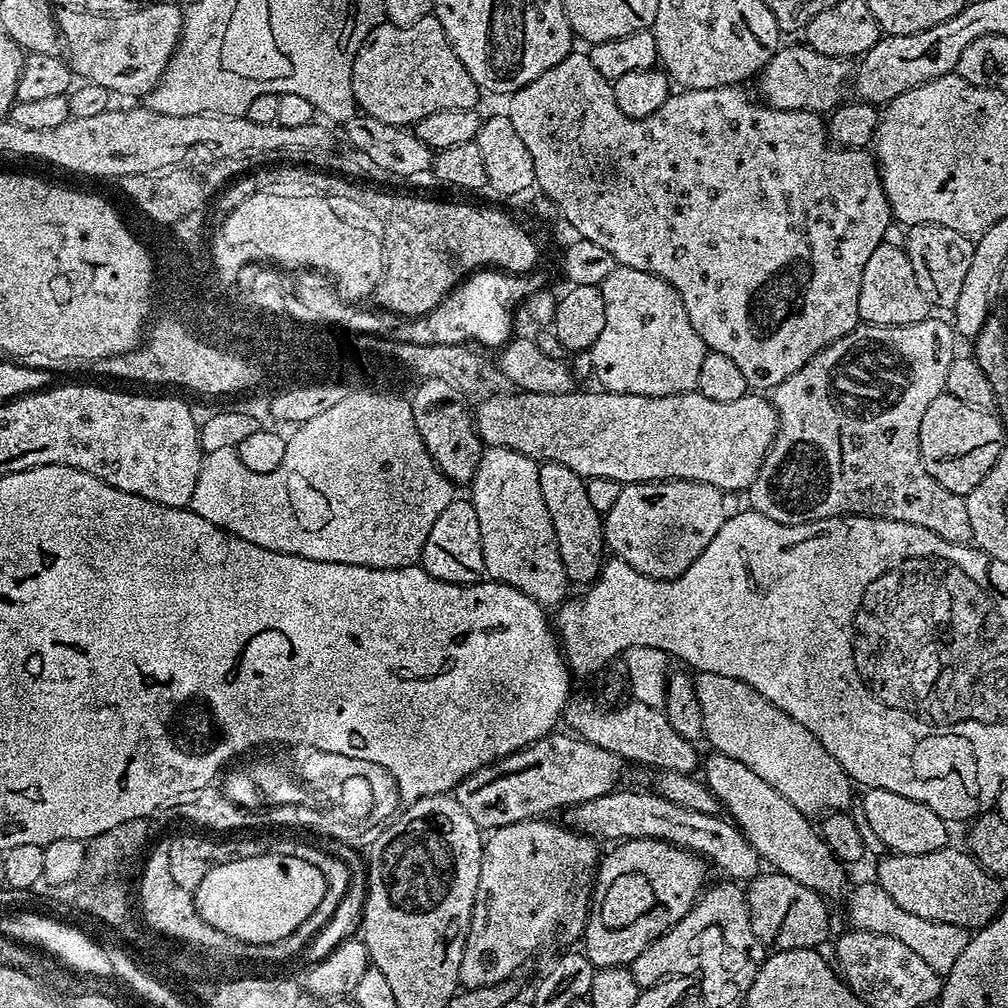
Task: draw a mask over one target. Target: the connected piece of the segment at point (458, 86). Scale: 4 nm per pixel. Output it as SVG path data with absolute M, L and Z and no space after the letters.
M435 14L405 28L382 22L374 30L370 30L354 58L352 85L357 109L363 115L401 126L415 126L419 120L426 118L426 114L438 114L438 110L475 109L480 96L482 97L481 88L476 85L474 78L470 78L466 66L458 62L458 54L454 54L442 30L442 22L438 22Z

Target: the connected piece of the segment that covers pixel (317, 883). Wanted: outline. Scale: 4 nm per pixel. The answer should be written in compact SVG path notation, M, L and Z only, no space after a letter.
M242 856L214 866L194 889L197 914L222 934L253 946L279 945L318 907L325 883L318 869L289 856Z

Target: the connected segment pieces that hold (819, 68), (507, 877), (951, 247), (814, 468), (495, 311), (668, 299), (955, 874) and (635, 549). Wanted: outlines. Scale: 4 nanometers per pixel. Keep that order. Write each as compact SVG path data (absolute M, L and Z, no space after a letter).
M807 43L792 44L777 48L776 53L770 58L770 62L758 74L760 80L759 99L770 108L778 110L804 110L806 112L815 112L817 114L831 113L832 109L839 108L845 99L844 91L849 91L850 77L853 75L854 68L848 60L834 58L826 54L818 54L818 50L809 48Z
M537 818L534 820L523 820L514 822L510 826L491 829L487 833L482 844L480 853L480 873L476 886L476 901L472 904L472 918L468 922L468 931L464 938L464 953L460 962L460 984L465 989L486 987L488 984L502 983L509 978L515 977L515 972L551 938L555 932L563 928L572 928L579 925L588 916L588 905L590 903L590 889L594 883L594 873L598 867L598 852L596 856L597 841L590 836L581 836L579 832L564 827L563 823L551 824L551 819Z
M934 222L911 225L907 232L902 247L910 258L910 266L914 266L914 278L918 278L922 294L926 294L929 305L955 309L958 293L970 270L970 258L974 258L976 245L973 237L963 236L958 230L950 230L950 226L938 226Z
M929 318L922 322L914 322L910 326L894 326L893 328L887 328L885 324L861 322L856 325L855 330L849 336L838 338L814 358L810 358L806 366L790 374L790 378L778 382L778 386L770 392L772 409L776 411L776 437L754 482L746 490L746 497L748 496L749 502L752 503L749 504L751 511L762 514L779 524L809 524L815 520L829 520L835 516L876 516L880 520L893 520L906 522L910 526L922 526L922 530L930 530L938 534L938 538L951 544L968 544L972 539L972 534L965 497L946 490L934 478L930 478L920 457L920 443L918 442L922 414L926 414L934 398L945 395L946 374L950 374L950 362L958 354L956 343L958 343L956 329L947 319Z
M484 268L464 278L427 314L398 321L390 339L405 344L448 345L474 340L484 346L501 347L511 337L514 304L521 305L529 295L547 287L548 276L541 270L527 274Z
M619 266L599 285L605 299L605 326L590 349L592 372L601 389L618 394L639 396L673 396L683 392L696 391L698 370L702 370L702 358L706 351L702 338L686 314L686 306L674 290L662 278L646 270L621 268Z
M949 846L930 854L902 855L893 853L881 857L876 870L876 882L902 910L928 921L950 922L969 930L983 928L1005 905L1003 884L991 872L985 871L969 851Z
M651 480L645 484L625 484L621 487L614 506L603 513L604 543L607 551L613 557L638 570L638 574L646 574L655 580L673 580L678 578L710 546L710 538L718 534L724 525L726 511L724 512L725 493L710 486L706 482L693 480Z

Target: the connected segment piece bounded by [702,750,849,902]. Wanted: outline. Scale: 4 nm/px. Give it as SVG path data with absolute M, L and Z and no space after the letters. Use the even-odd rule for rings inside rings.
M715 750L709 753L702 760L702 779L720 801L721 809L748 839L750 846L754 846L761 861L783 876L794 878L794 882L814 889L825 901L833 902L840 895L841 899L849 887L845 865L832 853L830 846L826 846L824 837L808 821L811 819L800 812L798 806L786 802L770 782L762 782L750 766L742 766L742 762Z

